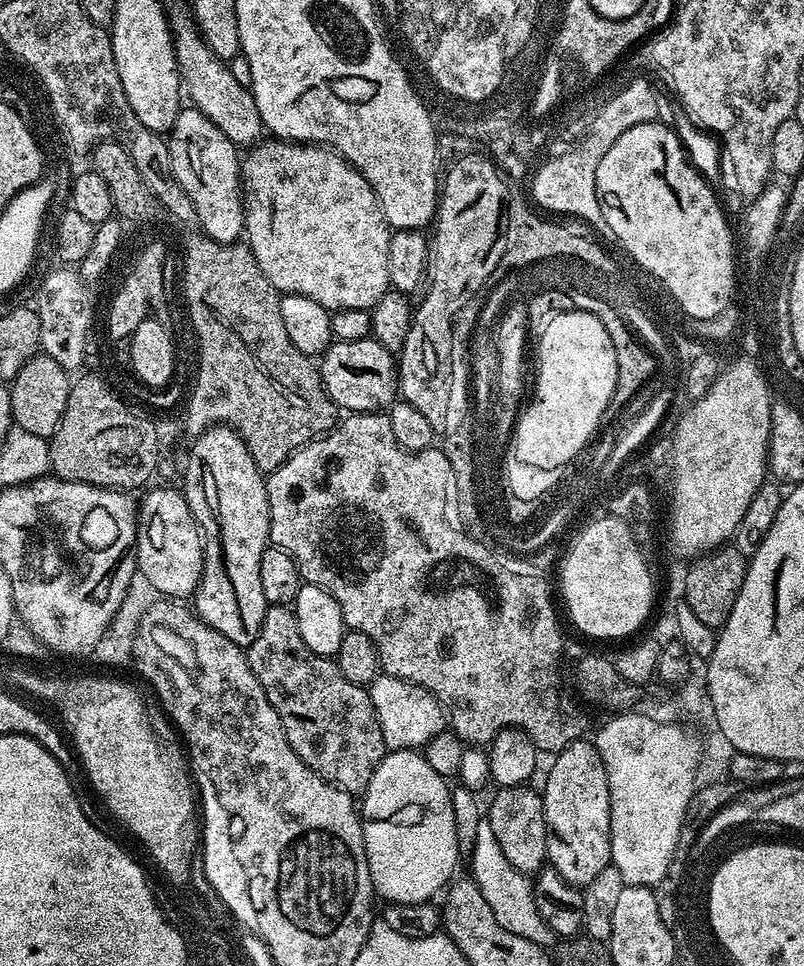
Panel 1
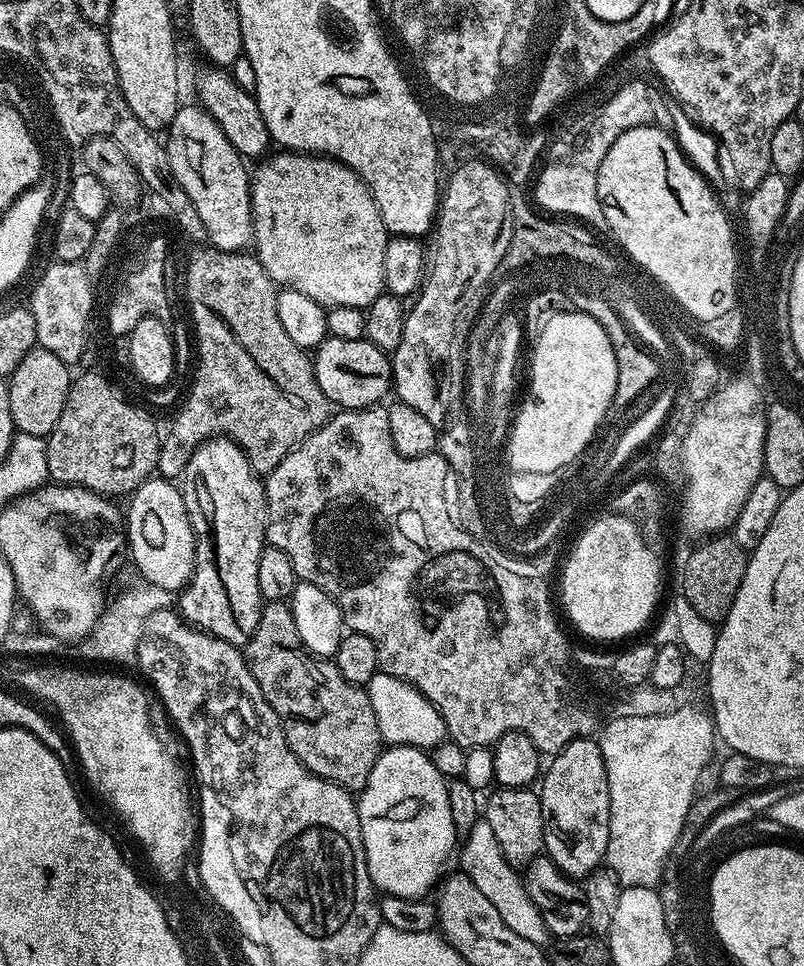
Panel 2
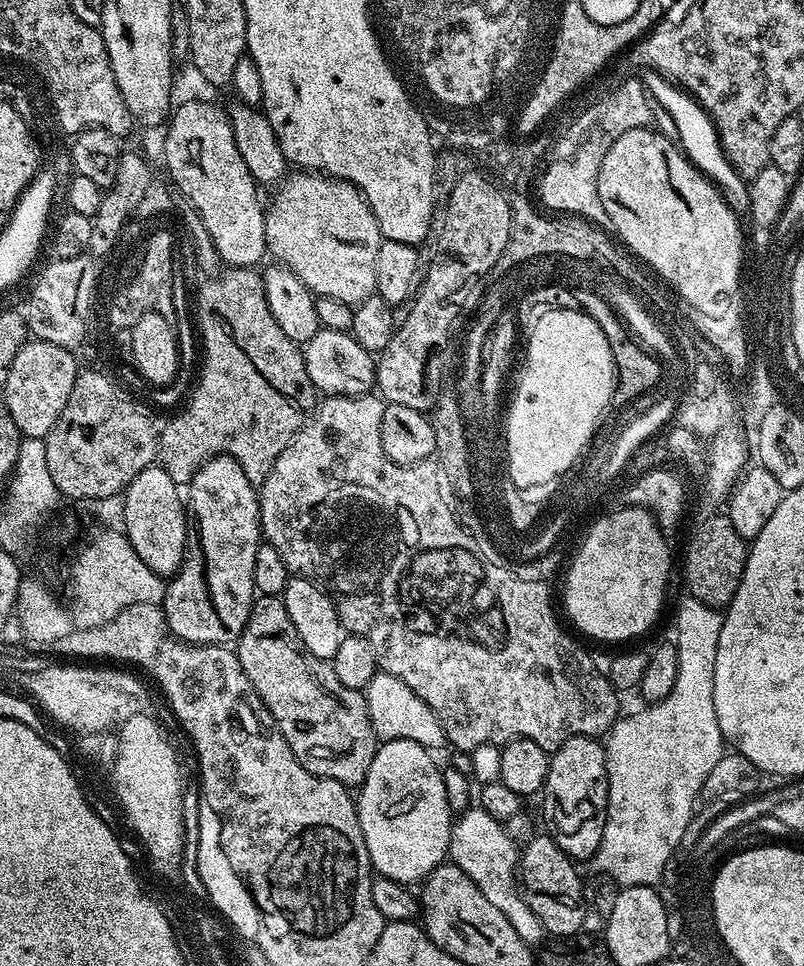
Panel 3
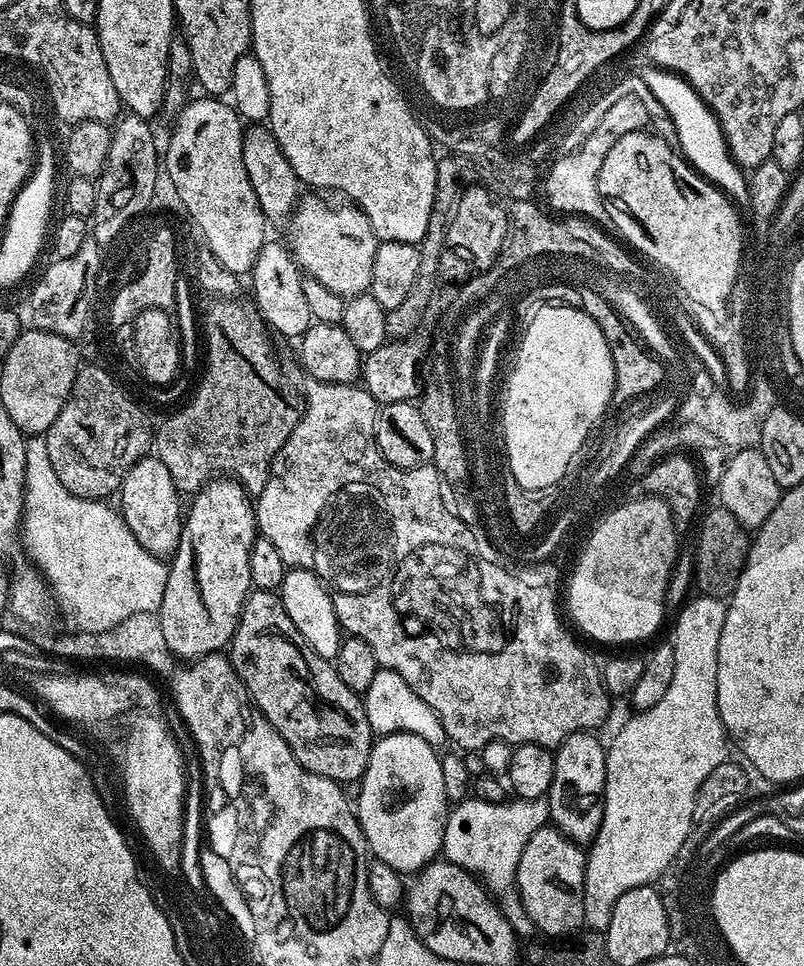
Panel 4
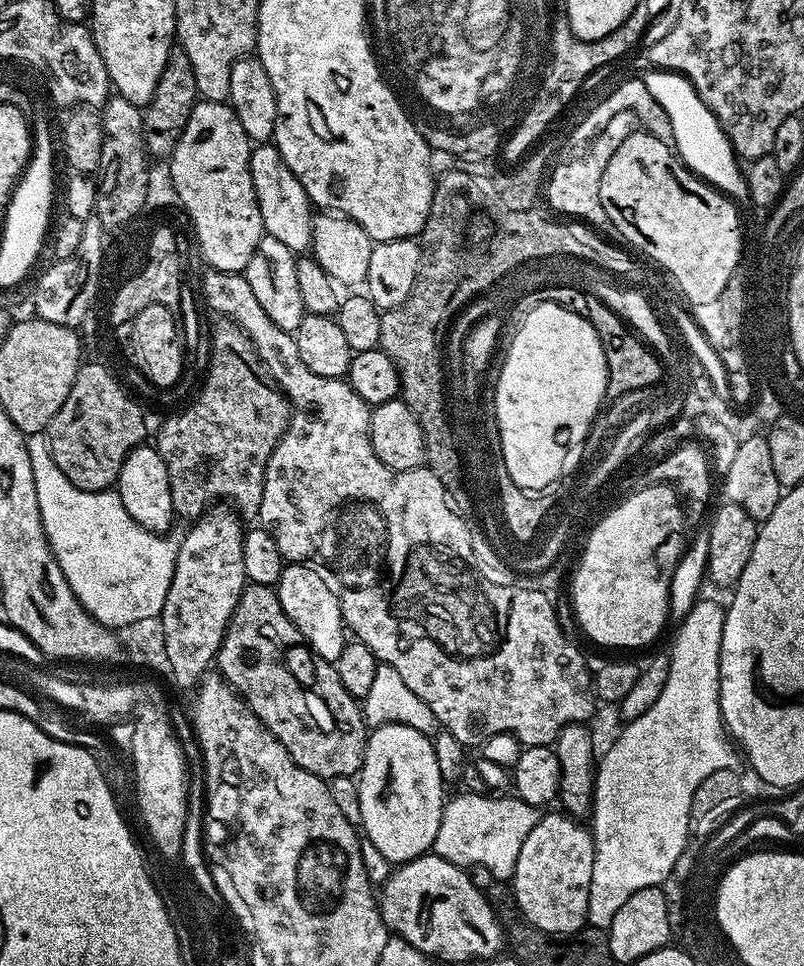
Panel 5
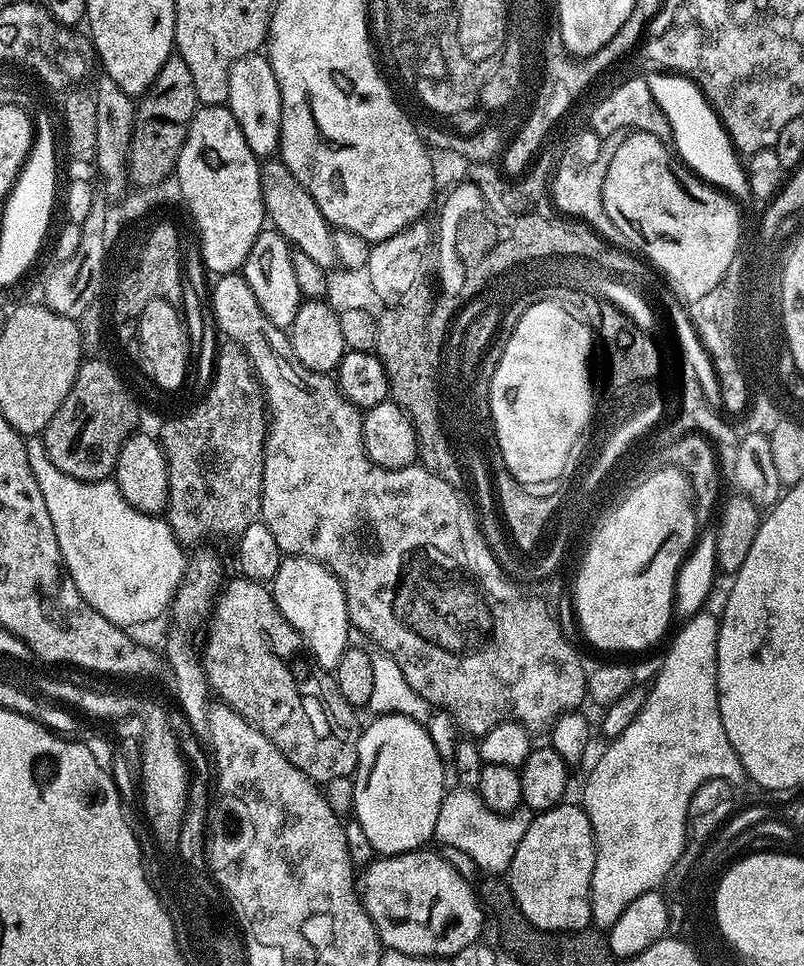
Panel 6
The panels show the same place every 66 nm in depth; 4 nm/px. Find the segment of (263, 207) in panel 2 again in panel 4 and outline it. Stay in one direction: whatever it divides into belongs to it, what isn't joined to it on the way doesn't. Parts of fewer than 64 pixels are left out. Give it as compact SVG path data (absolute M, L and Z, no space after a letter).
M307 194L299 197L298 203L287 221L288 240L286 247L307 275L318 278L326 290L334 290L334 294L343 296L357 296L370 289L370 274L374 274L374 254L378 243L374 230L370 226L370 218L360 208L344 202L341 208L335 208L323 200L323 195Z

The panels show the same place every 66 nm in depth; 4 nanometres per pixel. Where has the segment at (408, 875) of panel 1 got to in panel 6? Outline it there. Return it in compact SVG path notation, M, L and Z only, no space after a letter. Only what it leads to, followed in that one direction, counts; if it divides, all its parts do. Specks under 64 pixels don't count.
M376 716L373 724L363 729L358 742L358 762L352 784L352 804L356 807L354 818L370 838L373 853L381 857L397 856L400 852L415 852L436 834L438 810L444 801L446 764L440 760L431 742L427 727L419 720L405 716Z

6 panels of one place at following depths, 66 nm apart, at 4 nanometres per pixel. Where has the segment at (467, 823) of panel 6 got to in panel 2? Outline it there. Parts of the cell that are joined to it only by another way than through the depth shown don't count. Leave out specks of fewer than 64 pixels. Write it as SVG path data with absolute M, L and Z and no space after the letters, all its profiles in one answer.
M477 822L469 830L468 835L463 837L462 843L459 845L458 860L459 856L459 871L465 872L470 878L470 882L474 882L474 886L478 886L478 890L482 890L482 894L486 894L486 899L494 902L494 910L498 910L502 922L506 922L506 926L510 926L510 930L514 930L514 934L518 934L518 938L526 938L526 942L534 942L541 946L549 943L550 933L538 906L534 906L534 902L530 902L524 889L521 873L512 868L510 862L506 862L506 858L498 846L498 838L494 838L494 830L490 830L488 824Z

